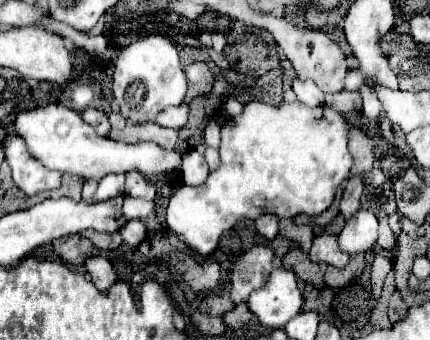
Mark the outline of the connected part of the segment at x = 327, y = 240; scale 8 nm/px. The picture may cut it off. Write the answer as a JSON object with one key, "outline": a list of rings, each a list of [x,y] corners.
{"outline":[[[323,233],[313,239],[313,247],[309,251],[309,257],[313,263],[327,263],[333,267],[345,267],[349,263],[349,255],[345,255],[339,245],[337,237]]]}

